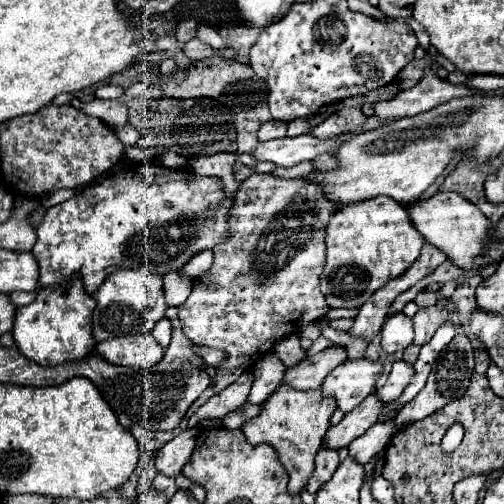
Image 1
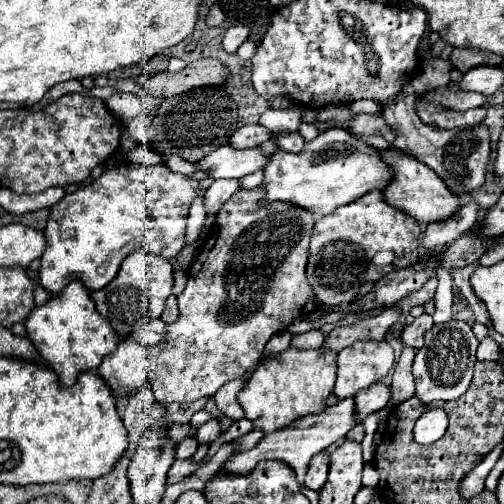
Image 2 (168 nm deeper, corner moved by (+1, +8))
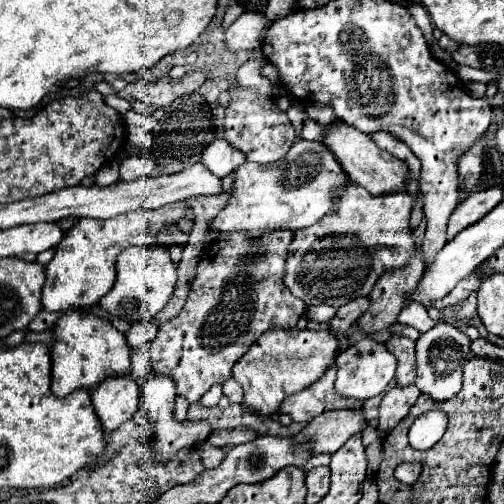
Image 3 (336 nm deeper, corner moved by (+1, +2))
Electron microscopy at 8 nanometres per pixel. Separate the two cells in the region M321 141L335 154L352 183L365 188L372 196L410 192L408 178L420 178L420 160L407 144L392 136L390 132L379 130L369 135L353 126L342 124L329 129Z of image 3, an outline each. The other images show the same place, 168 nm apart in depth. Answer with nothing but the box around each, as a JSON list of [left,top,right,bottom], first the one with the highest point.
[[321,124,412,196],[369,130,421,180]]

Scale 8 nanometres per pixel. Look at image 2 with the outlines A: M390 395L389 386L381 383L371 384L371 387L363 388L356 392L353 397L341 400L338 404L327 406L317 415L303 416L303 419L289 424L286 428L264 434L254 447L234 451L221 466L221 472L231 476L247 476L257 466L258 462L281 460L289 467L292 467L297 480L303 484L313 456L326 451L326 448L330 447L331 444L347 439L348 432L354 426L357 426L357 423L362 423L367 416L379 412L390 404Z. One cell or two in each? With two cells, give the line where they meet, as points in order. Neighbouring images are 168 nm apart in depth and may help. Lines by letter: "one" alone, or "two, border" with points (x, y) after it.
A: two, border (353, 396), (354, 410), (356, 423)

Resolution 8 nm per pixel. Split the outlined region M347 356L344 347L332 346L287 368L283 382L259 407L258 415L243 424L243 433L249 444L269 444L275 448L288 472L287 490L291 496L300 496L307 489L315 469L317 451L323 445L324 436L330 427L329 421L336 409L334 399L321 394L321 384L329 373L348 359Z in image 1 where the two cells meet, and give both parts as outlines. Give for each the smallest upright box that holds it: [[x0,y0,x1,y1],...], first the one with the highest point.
[[281,346,348,390],[243,385,336,496]]

